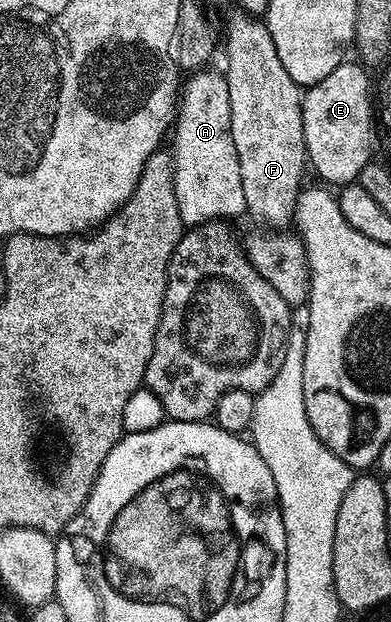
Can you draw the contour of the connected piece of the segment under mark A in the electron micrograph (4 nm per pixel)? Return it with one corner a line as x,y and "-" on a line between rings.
202,69
194,72
181,93
174,124
174,174
176,203
184,226
202,226
217,217
243,215
246,202
239,159
231,138
230,86
222,72

